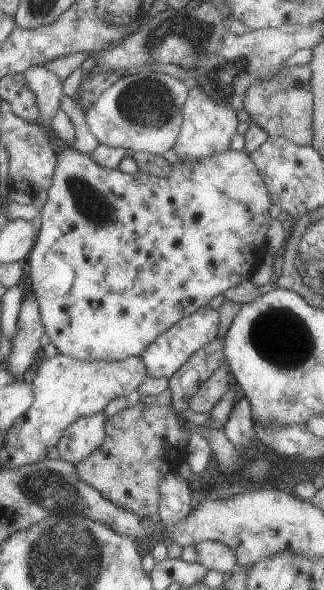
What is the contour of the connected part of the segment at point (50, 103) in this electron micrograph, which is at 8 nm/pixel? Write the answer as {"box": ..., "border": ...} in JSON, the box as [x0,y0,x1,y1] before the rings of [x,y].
{"box":[20,66,64,126],"border":[[[42,66],[29,67],[20,75],[24,87],[33,95],[38,119],[45,126],[50,126],[64,95],[61,79]]]}

